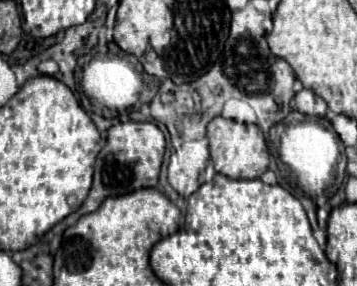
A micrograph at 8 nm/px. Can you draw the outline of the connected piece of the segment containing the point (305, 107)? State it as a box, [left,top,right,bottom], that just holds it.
[295,88,327,116]

